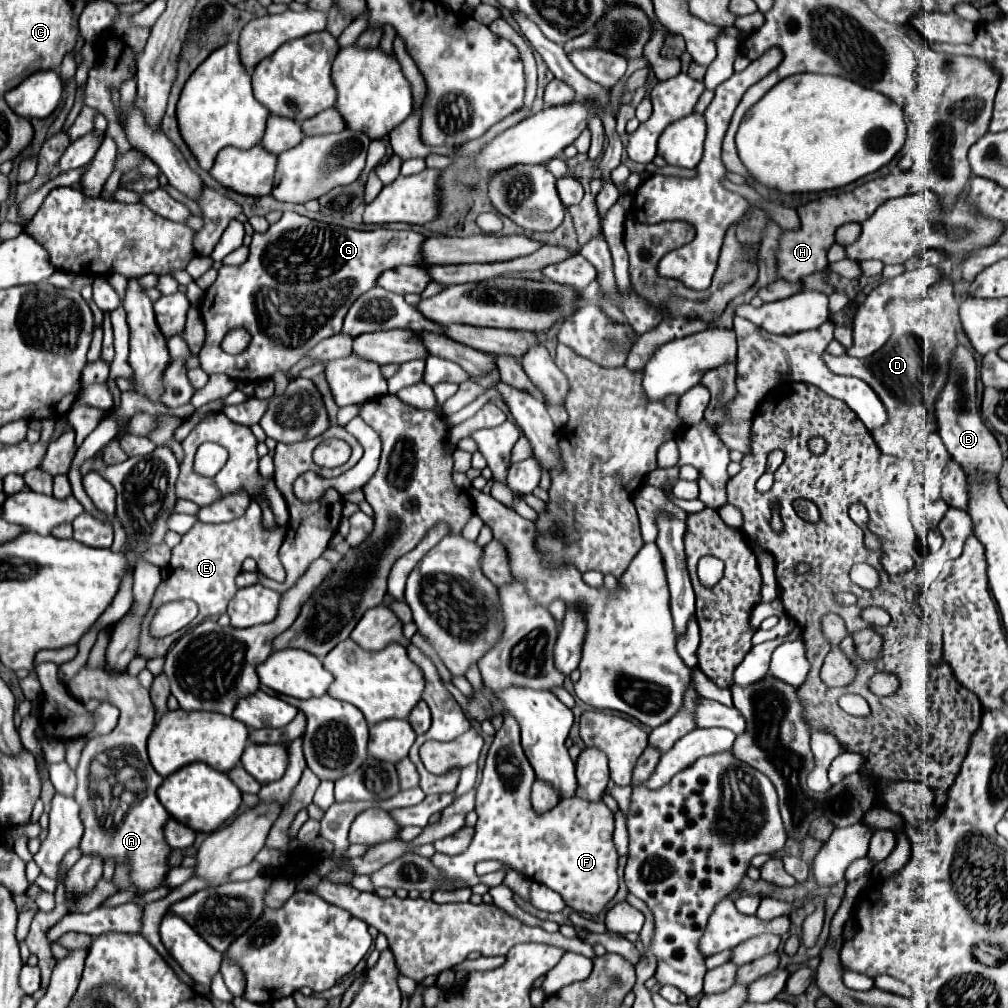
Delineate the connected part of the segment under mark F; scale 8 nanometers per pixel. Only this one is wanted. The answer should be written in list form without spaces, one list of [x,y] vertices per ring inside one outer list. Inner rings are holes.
[[[509,714],[503,718],[503,726],[495,734],[493,746],[487,754],[483,780],[477,786],[475,812],[479,814],[479,820],[471,846],[457,856],[445,856],[437,852],[431,860],[447,878],[461,878],[469,882],[469,886],[501,884],[505,878],[503,872],[485,876],[475,872],[475,864],[481,860],[501,860],[511,870],[517,870],[519,874],[533,878],[535,882],[545,884],[561,894],[569,908],[577,912],[599,914],[617,894],[613,812],[603,802],[583,802],[583,798],[573,798],[559,802],[545,814],[535,814],[529,800],[535,774],[519,742],[519,724]]]

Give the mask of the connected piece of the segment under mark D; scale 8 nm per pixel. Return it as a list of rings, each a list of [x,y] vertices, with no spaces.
[[[941,282],[939,286],[935,284],[921,300],[891,300],[891,316],[895,320],[895,328],[891,338],[887,340],[887,346],[883,346],[879,354],[857,362],[847,354],[823,354],[825,364],[835,374],[857,376],[869,382],[869,386],[881,398],[883,406],[887,406],[889,420],[879,426],[879,430],[871,430],[873,440],[883,454],[891,454],[897,458],[927,456],[925,438],[931,432],[937,432],[935,398],[947,382],[947,362],[951,362],[951,350],[955,350],[957,346],[957,304],[959,298],[955,298],[949,282]]]

